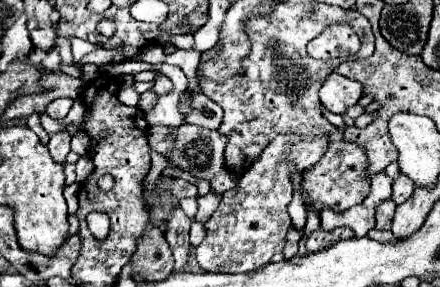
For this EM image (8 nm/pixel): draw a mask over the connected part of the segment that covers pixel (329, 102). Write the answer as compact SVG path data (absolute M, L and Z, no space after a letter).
M331 72L319 90L319 98L327 110L331 110L333 114L343 114L361 98L361 84L337 72Z

